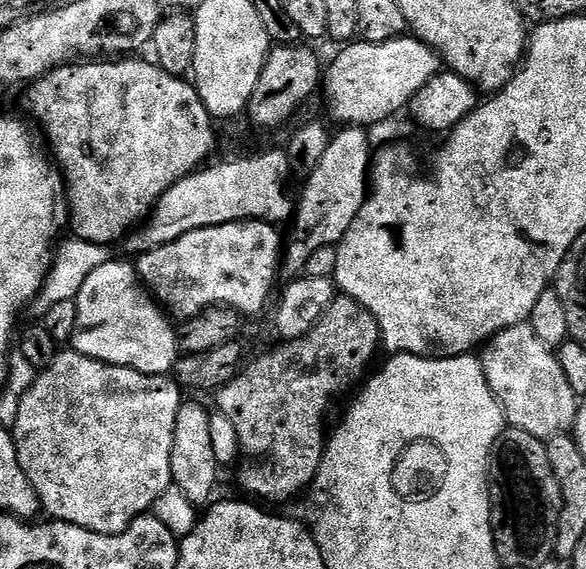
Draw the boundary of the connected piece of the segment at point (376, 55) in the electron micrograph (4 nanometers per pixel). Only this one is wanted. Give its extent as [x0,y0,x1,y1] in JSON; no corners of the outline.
[323,34,443,126]

